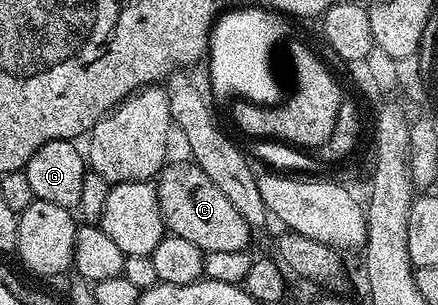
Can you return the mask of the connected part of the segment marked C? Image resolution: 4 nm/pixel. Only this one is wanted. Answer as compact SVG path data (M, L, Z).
M194 161L187 163L168 162L157 176L155 192L161 205L163 226L177 237L185 237L185 241L193 241L205 253L233 253L248 250L252 245L252 227L233 209L233 204Z

